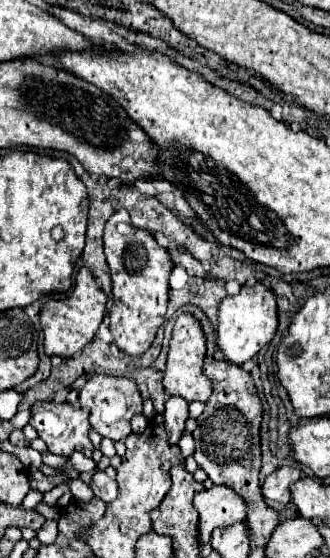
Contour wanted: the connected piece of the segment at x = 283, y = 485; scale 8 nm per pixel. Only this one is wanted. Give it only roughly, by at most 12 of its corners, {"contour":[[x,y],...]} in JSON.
{"contour":[[281,466],[261,486],[265,500],[291,502],[289,486],[301,478]]}

